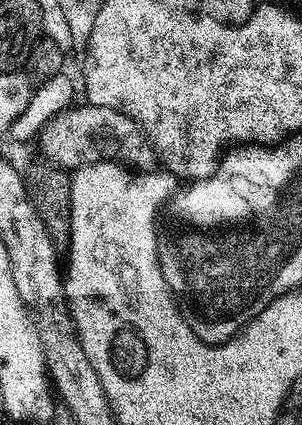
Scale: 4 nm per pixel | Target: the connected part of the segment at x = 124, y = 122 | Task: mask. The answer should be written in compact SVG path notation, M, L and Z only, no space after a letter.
M81 104L71 105L55 115L39 134L40 151L49 164L73 171L90 164L121 161L143 174L157 170L156 151L132 118L109 106Z

